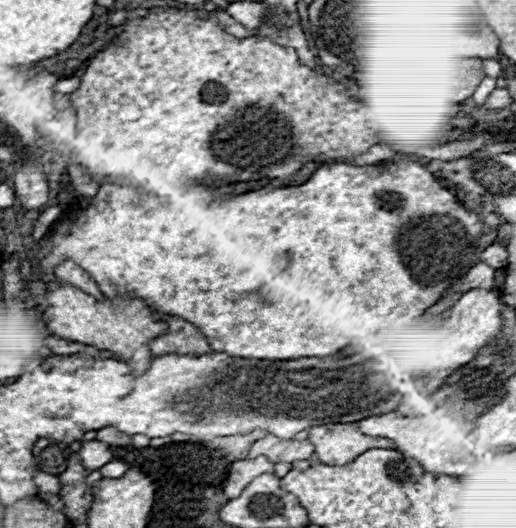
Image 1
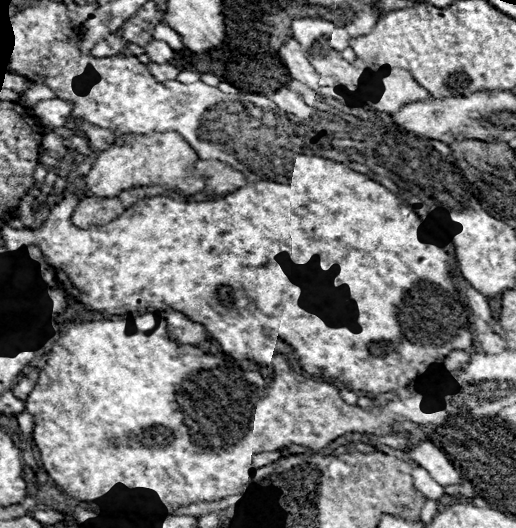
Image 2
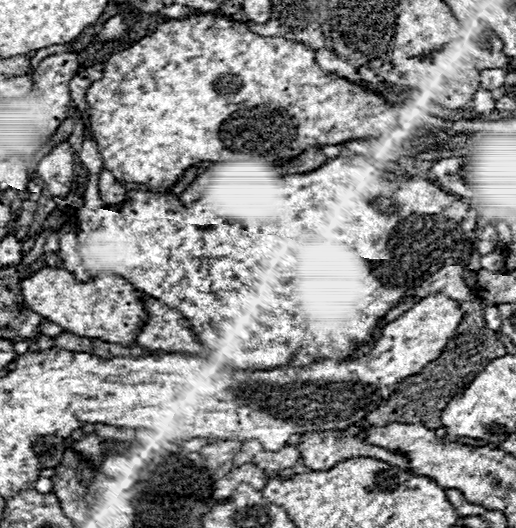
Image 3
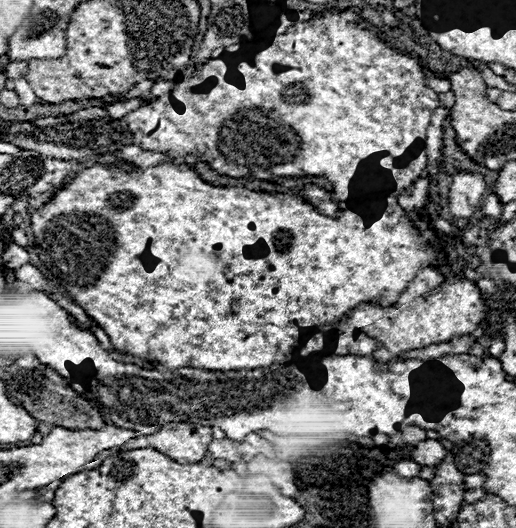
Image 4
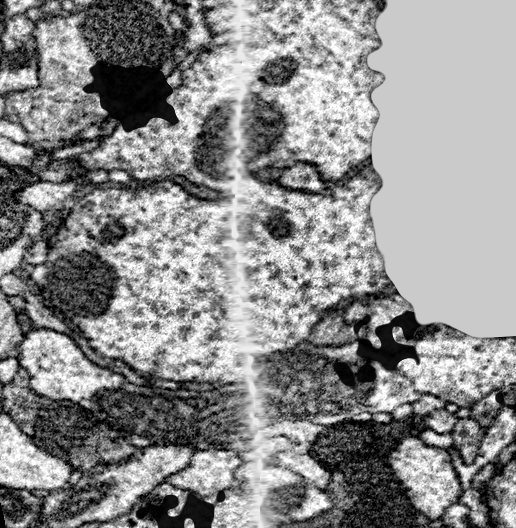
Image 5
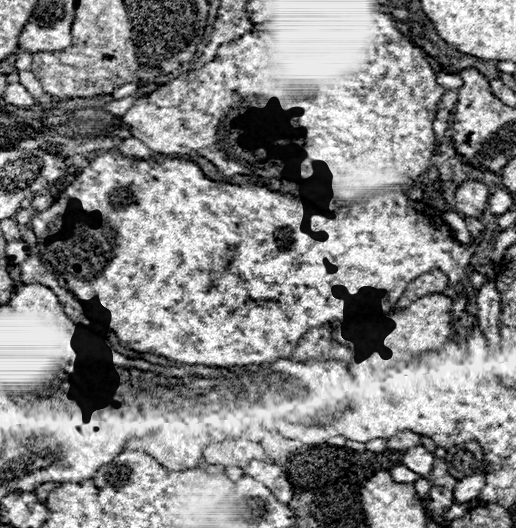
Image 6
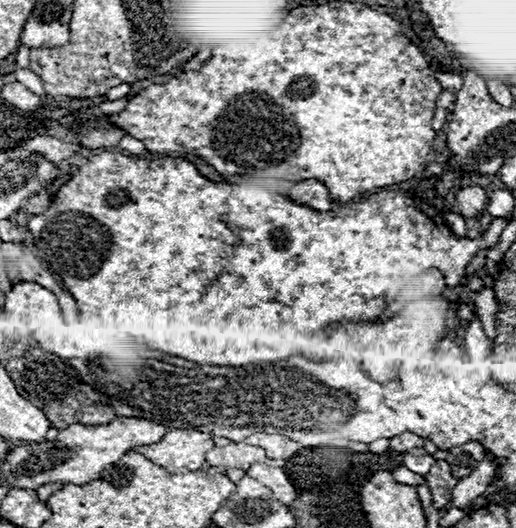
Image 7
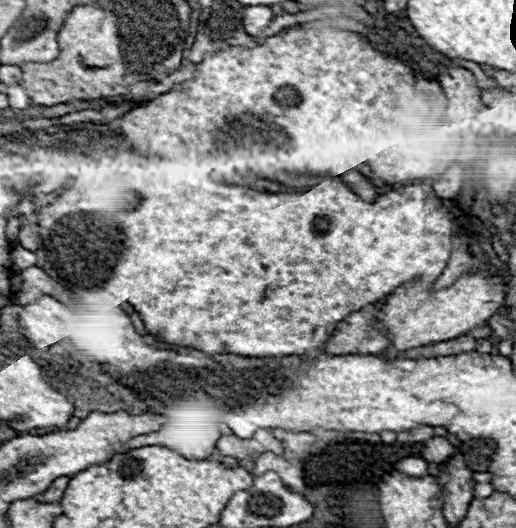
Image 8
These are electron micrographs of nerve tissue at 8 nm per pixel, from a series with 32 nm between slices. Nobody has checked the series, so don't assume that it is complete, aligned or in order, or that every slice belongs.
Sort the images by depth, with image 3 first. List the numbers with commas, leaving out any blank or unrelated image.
3, 8, 4, 1, 6, 7, 5, 2

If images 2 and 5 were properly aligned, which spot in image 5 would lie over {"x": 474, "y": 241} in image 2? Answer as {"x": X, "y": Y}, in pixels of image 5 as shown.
{"x": 70, "y": 370}

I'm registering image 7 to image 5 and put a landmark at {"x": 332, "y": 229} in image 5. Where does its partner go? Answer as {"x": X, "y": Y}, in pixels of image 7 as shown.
{"x": 328, "y": 252}

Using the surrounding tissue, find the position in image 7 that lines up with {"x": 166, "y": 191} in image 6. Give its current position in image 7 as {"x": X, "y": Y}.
{"x": 165, "y": 190}

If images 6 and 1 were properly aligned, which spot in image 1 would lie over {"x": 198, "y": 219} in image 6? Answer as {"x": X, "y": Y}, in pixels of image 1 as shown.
{"x": 317, "y": 223}

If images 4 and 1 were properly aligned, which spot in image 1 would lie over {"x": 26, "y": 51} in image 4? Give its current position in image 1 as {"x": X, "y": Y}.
{"x": 482, "y": 50}

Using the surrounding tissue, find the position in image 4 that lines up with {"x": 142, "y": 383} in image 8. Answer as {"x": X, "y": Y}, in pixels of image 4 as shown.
{"x": 107, "y": 397}

